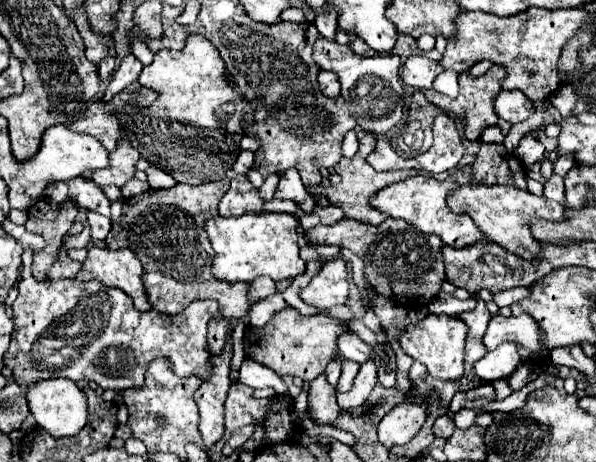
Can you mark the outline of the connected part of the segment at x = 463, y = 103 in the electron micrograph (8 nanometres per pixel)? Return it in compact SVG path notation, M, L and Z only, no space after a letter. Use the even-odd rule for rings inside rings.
M494 64L484 76L478 76L478 78L472 78L468 72L462 72L460 74L460 94L456 98L442 96L442 94L438 94L434 90L424 90L424 94L426 94L426 98L428 98L430 104L434 104L434 106L438 106L438 108L454 114L458 120L462 120L466 140L476 140L486 126L494 126L498 122L498 114L494 112L492 100L500 92L504 76L506 76L506 70L502 70L500 64Z

